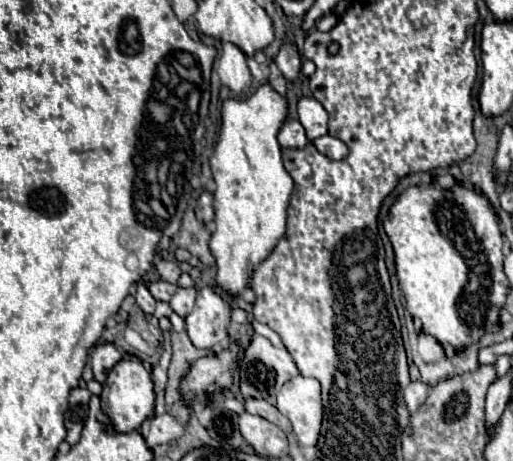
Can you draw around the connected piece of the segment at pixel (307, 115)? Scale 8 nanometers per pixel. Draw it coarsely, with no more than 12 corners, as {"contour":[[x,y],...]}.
{"contour":[[315,99],[299,101],[309,141],[327,135],[327,111]]}

